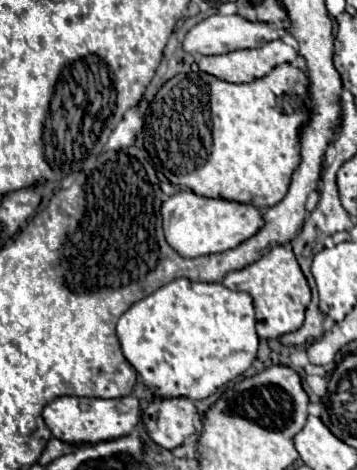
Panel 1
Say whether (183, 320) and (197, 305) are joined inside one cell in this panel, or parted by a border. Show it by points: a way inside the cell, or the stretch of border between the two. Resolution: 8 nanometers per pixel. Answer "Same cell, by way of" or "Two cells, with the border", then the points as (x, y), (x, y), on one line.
Same cell, by way of (191, 315)

